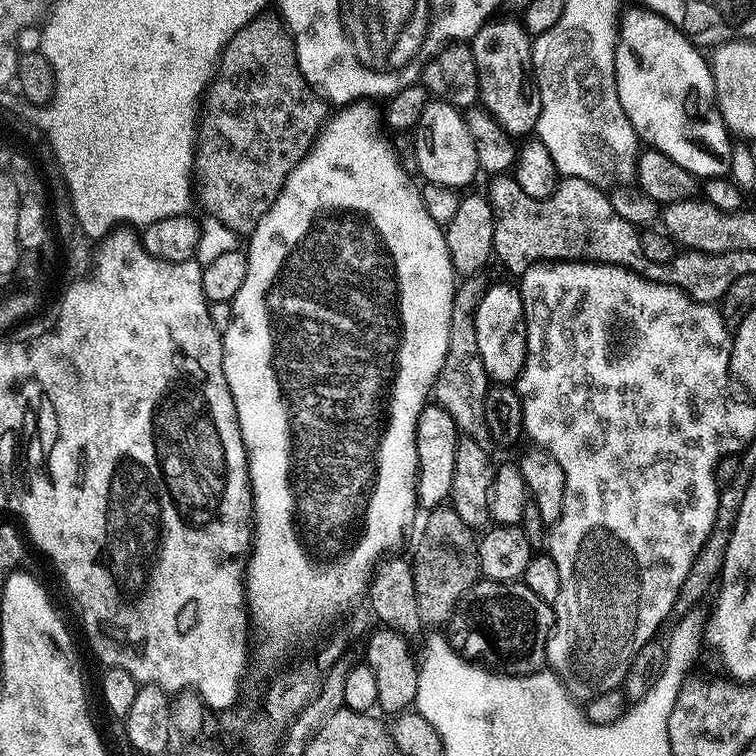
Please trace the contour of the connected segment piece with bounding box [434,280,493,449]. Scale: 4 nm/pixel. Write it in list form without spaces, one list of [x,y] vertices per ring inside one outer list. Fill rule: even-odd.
[[[466,280],[457,287],[454,302],[451,304],[451,328],[448,339],[448,349],[442,370],[436,379],[434,389],[435,403],[441,404],[454,418],[461,433],[467,439],[478,442],[478,446],[486,449],[493,447],[490,430],[486,430],[486,394],[490,381],[486,374],[486,366],[482,366],[482,354],[478,354],[478,330],[476,324],[476,310],[483,293],[477,288],[476,282]]]

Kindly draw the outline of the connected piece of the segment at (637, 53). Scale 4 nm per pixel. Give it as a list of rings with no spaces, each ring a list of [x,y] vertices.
[[[643,6],[630,9],[628,16],[621,15],[618,20],[618,35],[616,37],[616,85],[618,86],[618,100],[622,102],[622,110],[626,110],[626,118],[630,118],[630,126],[634,126],[637,137],[645,145],[651,146],[657,152],[666,154],[674,162],[678,162],[678,166],[690,170],[697,178],[726,176],[730,172],[729,161],[732,159],[734,140],[728,128],[724,125],[724,119],[722,118],[720,109],[716,106],[714,78],[712,77],[712,69],[709,61],[700,52],[703,51],[697,45],[693,44],[684,33],[678,31],[665,16],[659,16],[657,12],[650,12]]]

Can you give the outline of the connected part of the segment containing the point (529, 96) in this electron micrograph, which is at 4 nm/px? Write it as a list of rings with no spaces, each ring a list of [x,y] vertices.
[[[500,19],[484,24],[470,41],[478,70],[479,103],[509,136],[524,138],[535,129],[540,117],[540,91],[536,89],[536,76],[532,73],[533,37],[524,31],[519,19]]]

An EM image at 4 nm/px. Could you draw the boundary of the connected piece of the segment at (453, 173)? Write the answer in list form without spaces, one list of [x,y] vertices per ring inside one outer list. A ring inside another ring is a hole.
[[[429,99],[422,118],[418,118],[414,129],[416,135],[416,164],[423,178],[429,184],[441,184],[447,188],[464,190],[480,172],[478,154],[474,150],[474,140],[466,130],[464,113],[445,100]]]

